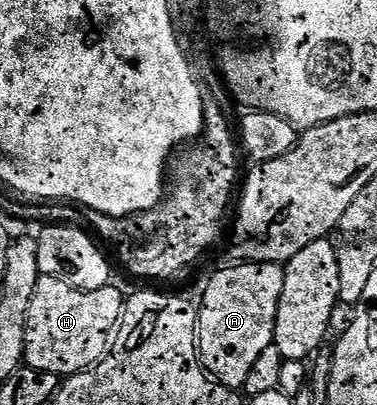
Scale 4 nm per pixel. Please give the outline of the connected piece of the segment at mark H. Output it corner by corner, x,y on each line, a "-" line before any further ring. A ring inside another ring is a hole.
41,275
26,317
24,363
35,371
54,373
58,377
77,375
95,367
109,354
114,332
124,317
125,302
125,292
120,292
116,285
83,291
66,285
58,277

